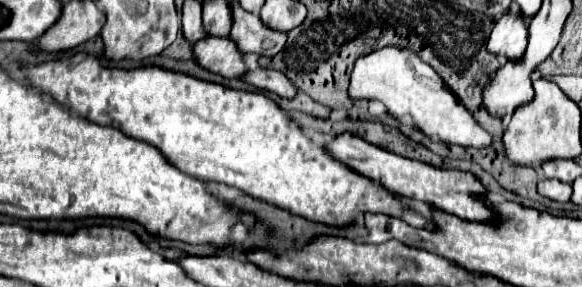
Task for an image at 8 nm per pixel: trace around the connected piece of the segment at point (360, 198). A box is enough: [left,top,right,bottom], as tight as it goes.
[28,54,434,230]

